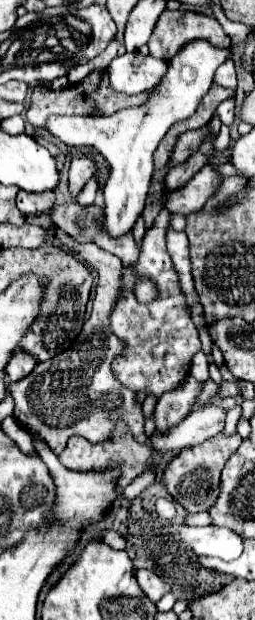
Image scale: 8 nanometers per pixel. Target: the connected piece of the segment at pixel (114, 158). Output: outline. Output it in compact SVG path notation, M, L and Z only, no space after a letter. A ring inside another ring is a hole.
M192 41L168 63L164 83L156 87L154 95L148 99L146 105L120 109L104 117L50 117L48 119L46 129L62 143L66 143L68 147L92 147L110 163L112 171L104 187L104 199L106 199L104 231L110 237L120 237L134 229L136 219L144 211L144 203L146 203L146 195L148 195L148 187L154 171L152 155L158 143L176 121L188 119L196 111L200 99L206 95L206 91L212 85L218 65L222 65L228 59L228 55L230 55L230 49L212 47L208 41Z

